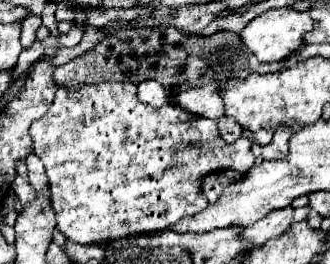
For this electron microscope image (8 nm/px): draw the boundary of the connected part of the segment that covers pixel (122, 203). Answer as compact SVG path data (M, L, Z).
M129 81L103 83L103 85L83 85L77 91L57 89L57 95L55 95L51 109L47 111L47 115L43 115L39 121L35 121L31 125L29 135L33 139L33 153L43 161L43 165L47 169L47 177L49 177L49 185L51 185L51 203L53 203L53 209L57 213L57 229L69 241L75 241L75 243L93 243L93 241L99 243L99 241L109 241L109 239L121 239L127 233L165 231L165 229L169 229L169 225L175 225L181 217L195 215L195 213L199 213L207 207L207 199L201 191L201 181L203 181L205 175L209 175L213 171L245 173L255 165L255 155L251 153L251 141L249 139L241 137L235 143L225 143L221 137L218 137L217 120L187 115L185 109L171 105L171 103L165 103L159 109L145 105L137 99L137 85L133 85Z

